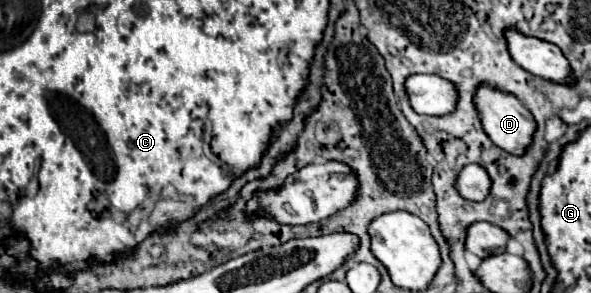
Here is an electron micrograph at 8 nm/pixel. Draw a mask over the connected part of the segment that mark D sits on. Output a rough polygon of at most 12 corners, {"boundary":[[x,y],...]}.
{"boundary":[[481,87],[475,97],[485,133],[523,155],[537,123],[515,95]]}

